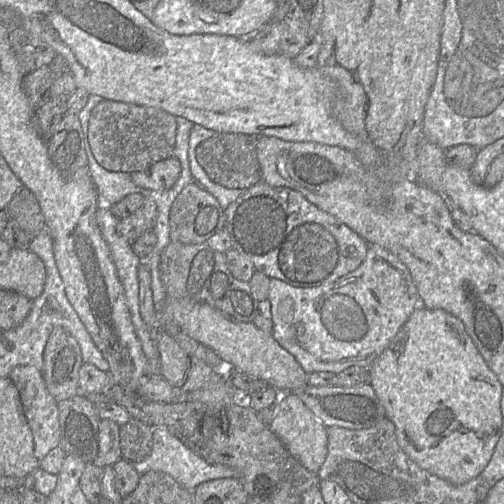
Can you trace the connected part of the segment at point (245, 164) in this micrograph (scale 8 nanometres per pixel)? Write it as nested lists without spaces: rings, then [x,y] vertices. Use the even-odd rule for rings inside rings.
[[[217,133],[213,139],[197,148],[197,162],[213,182],[229,189],[247,190],[262,181],[256,138],[243,134]]]

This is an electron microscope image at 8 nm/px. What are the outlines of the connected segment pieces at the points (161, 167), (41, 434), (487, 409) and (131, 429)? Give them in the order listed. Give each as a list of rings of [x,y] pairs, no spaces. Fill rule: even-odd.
[[[171,157],[152,164],[143,171],[130,174],[133,183],[144,189],[164,191],[170,189],[181,174],[181,163]]]
[[[17,366],[11,371],[9,378],[18,389],[24,415],[33,433],[34,453],[40,461],[50,450],[59,446],[61,442],[57,401],[48,392],[42,372],[34,366]]]
[[[418,306],[388,347],[369,367],[370,384],[393,422],[397,441],[426,471],[454,485],[479,476],[488,465],[502,432],[503,386],[489,368],[460,319],[442,309]]]
[[[130,419],[120,426],[122,458],[130,463],[145,460],[151,453],[152,427],[138,419]]]

